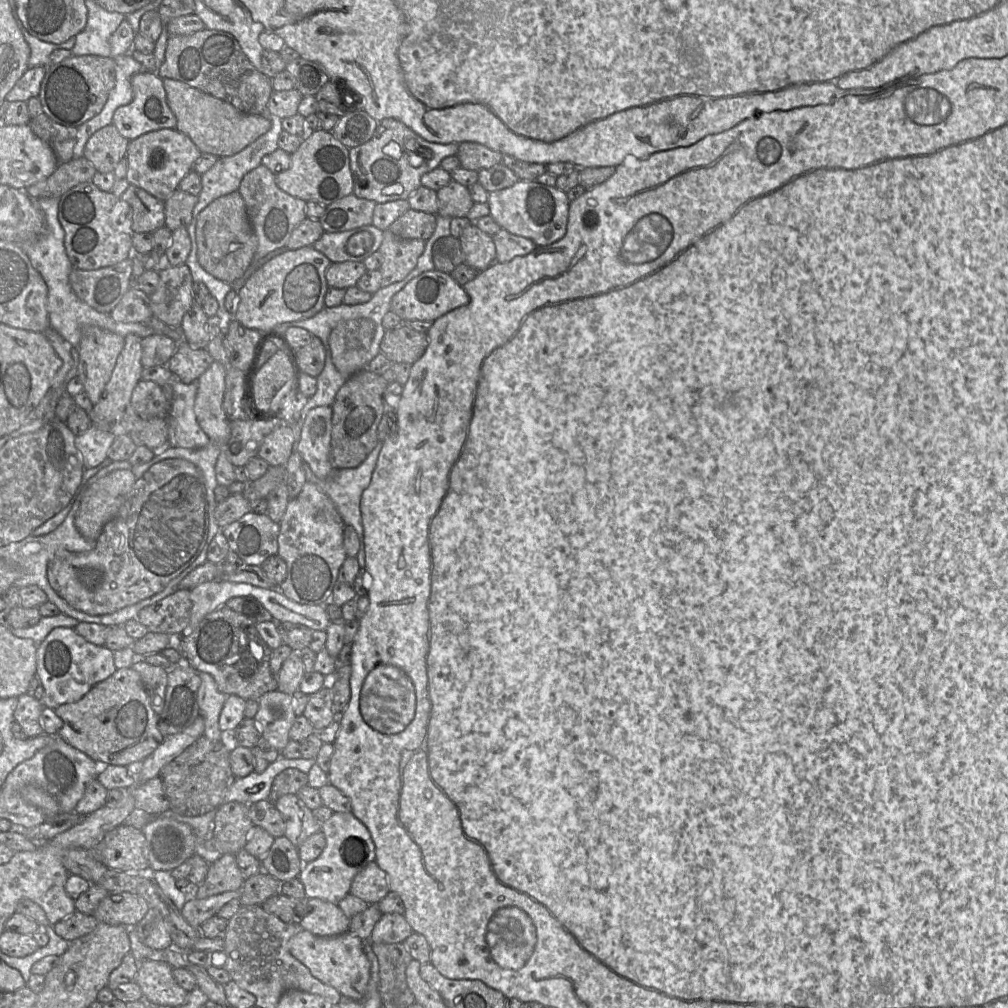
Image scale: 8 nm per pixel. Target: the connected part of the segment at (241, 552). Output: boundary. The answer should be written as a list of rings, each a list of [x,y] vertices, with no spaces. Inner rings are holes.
[[[250,511],[220,531],[229,549],[245,564],[261,566],[268,557],[278,554],[279,530],[280,523],[273,522],[267,514]]]

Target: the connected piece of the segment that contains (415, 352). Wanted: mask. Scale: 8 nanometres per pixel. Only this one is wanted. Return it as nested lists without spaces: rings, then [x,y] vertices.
[[[401,325],[385,331],[380,353],[392,363],[414,364],[425,353],[427,346],[427,334]]]

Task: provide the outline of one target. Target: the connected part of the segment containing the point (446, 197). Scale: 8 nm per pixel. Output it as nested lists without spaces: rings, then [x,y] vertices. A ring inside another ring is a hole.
[[[453,180],[437,191],[437,199],[436,216],[447,218],[466,217],[475,203],[469,188]]]

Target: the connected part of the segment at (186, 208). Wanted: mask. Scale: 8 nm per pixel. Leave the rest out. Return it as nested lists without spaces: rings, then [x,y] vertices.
[[[177,189],[164,201],[165,227],[170,231],[187,228],[193,217],[198,196]]]

